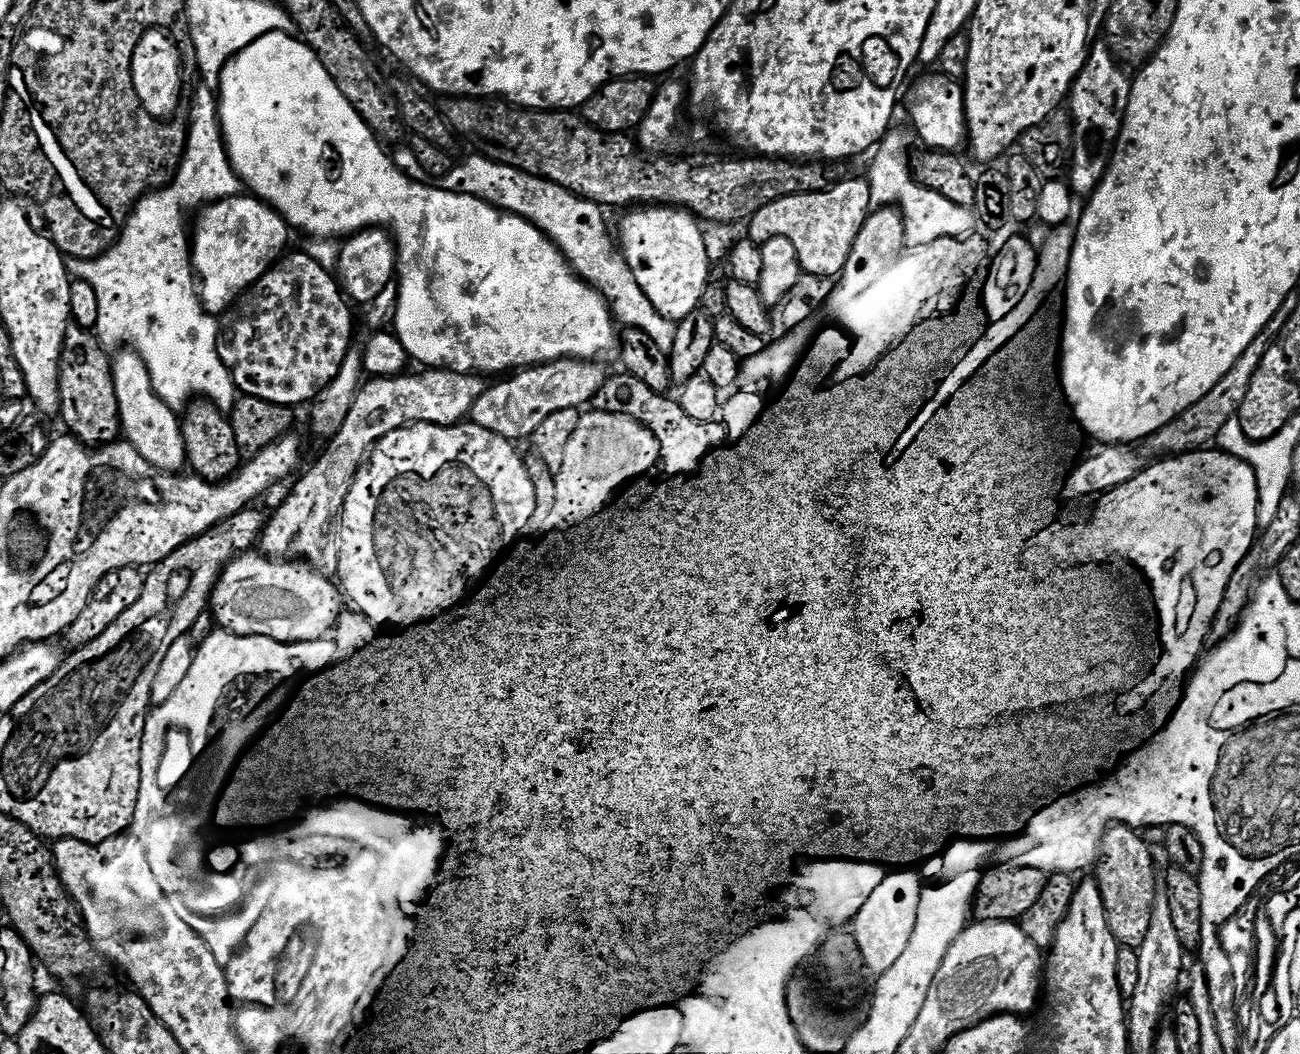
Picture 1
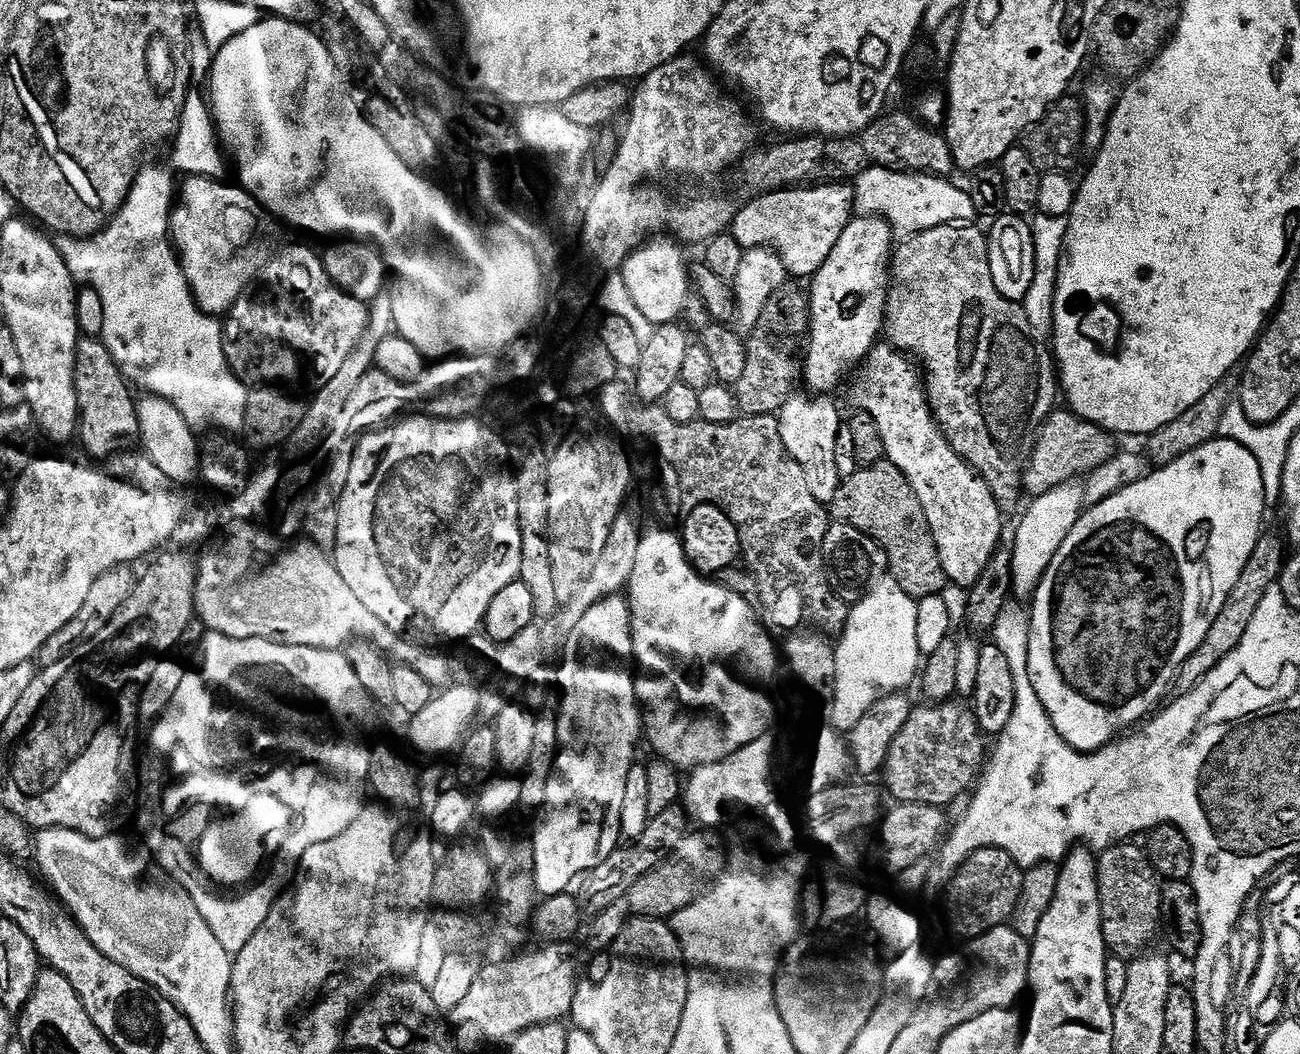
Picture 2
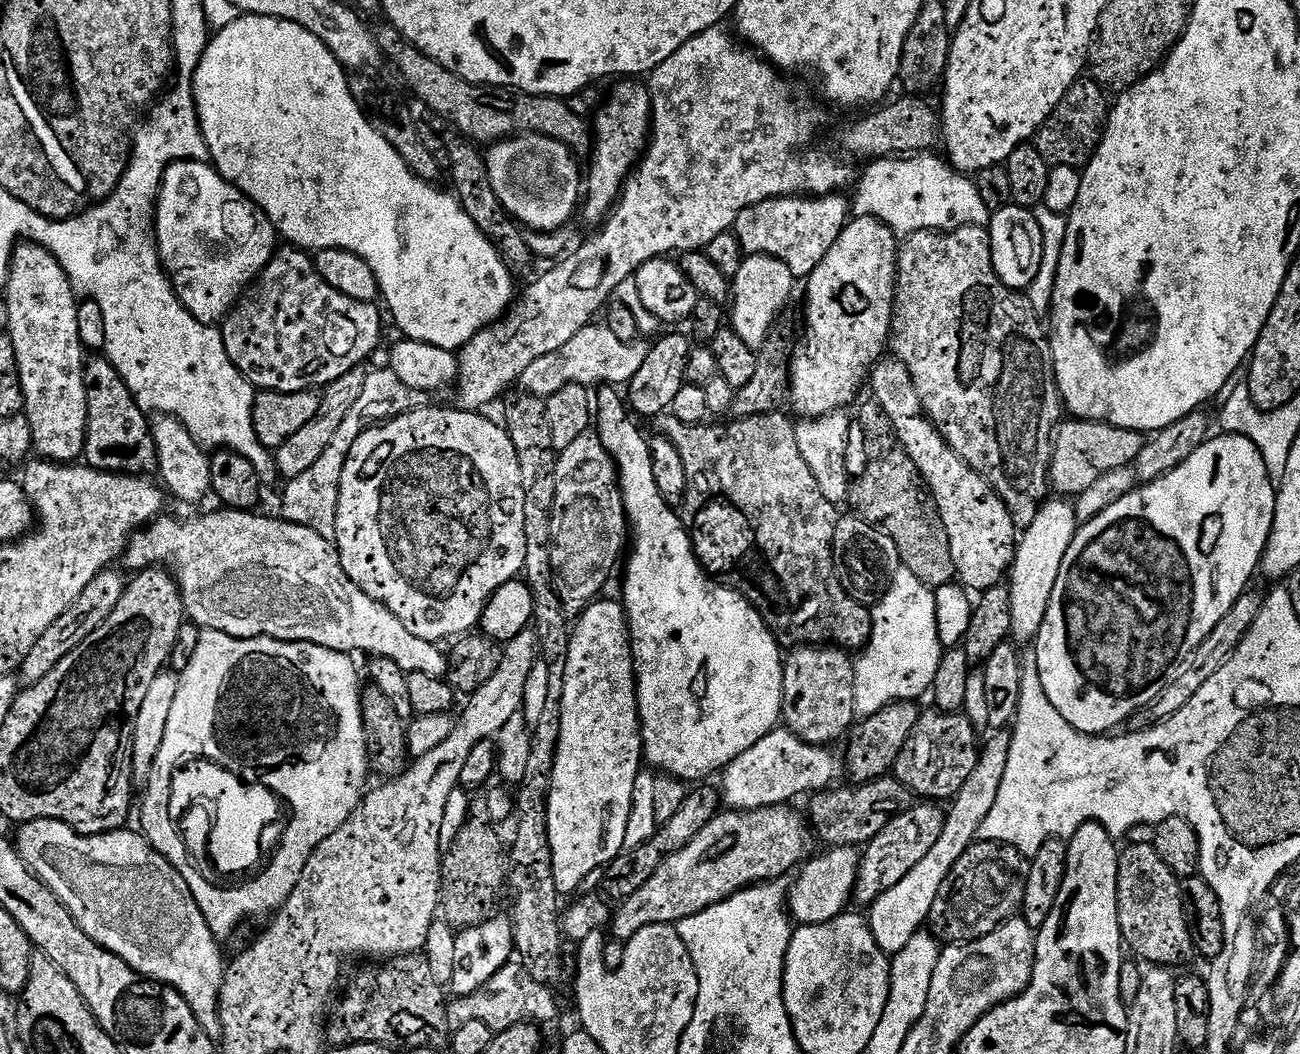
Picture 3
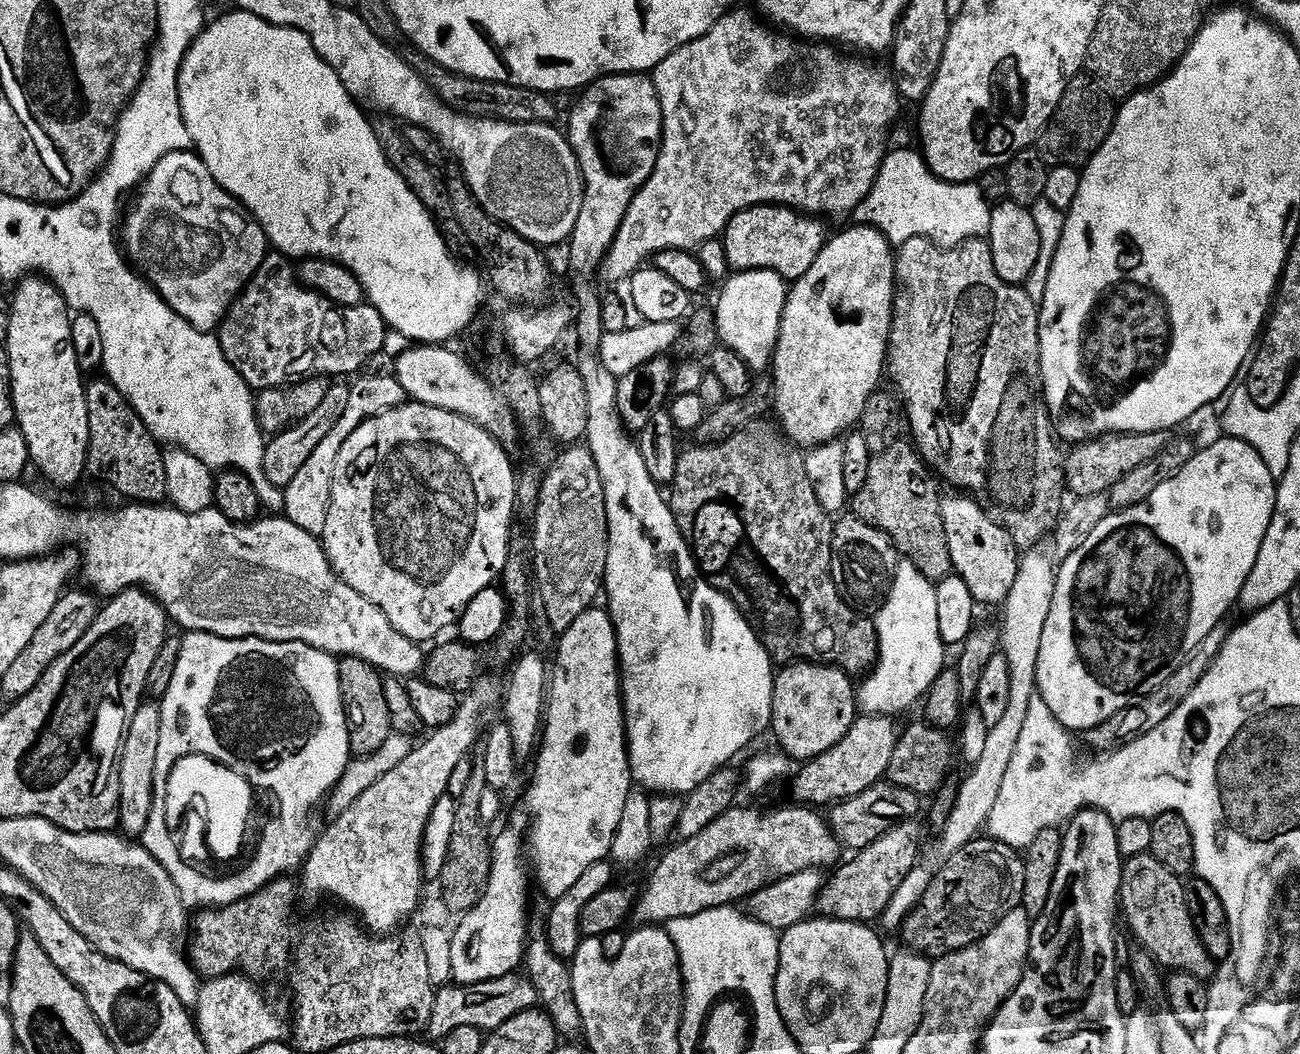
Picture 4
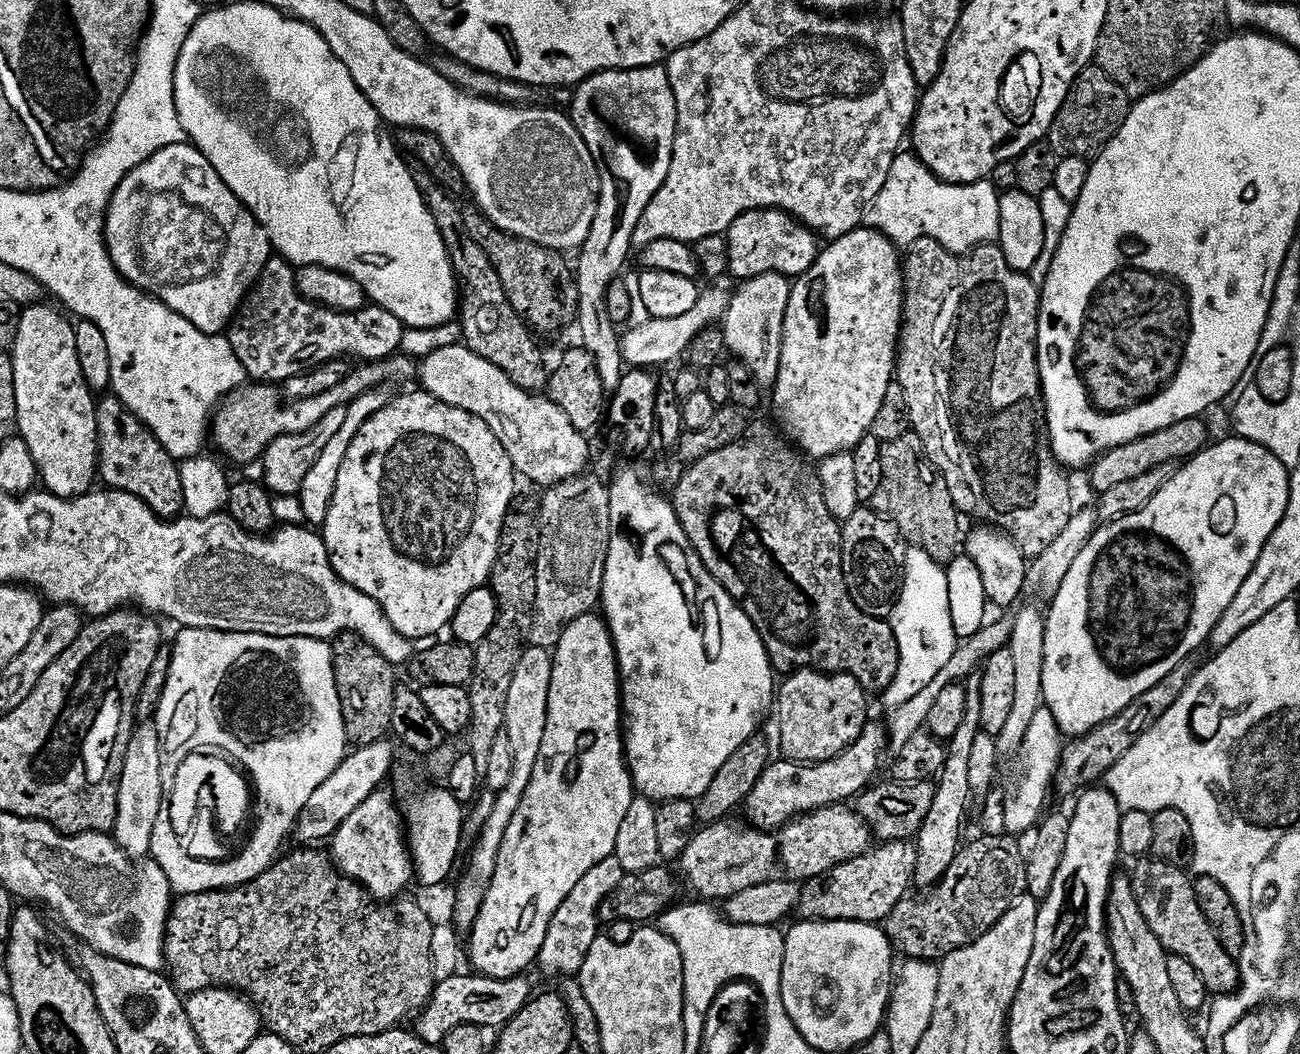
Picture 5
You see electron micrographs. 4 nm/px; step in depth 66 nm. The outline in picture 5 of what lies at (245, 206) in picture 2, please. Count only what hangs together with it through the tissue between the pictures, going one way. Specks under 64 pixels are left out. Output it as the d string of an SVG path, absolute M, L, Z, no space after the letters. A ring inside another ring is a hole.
M191 142L158 150L158 154L122 178L112 196L108 215L104 217L104 242L108 246L112 265L129 284L156 297L171 312L177 312L198 330L209 334L223 333L231 325L245 296L252 291L266 262L274 255L268 232L258 223L254 213L248 211L230 191L226 182L222 182L214 166L210 166L208 159ZM206 248L214 248L214 258L220 254L218 260L224 260L222 270L218 270L218 274L210 280L206 268L206 258L210 256L206 254Z

